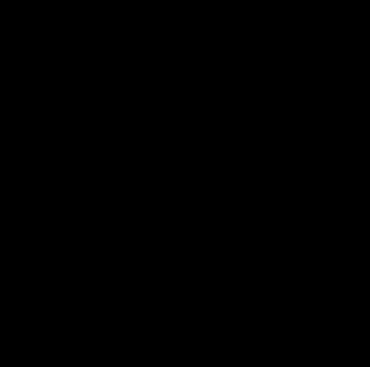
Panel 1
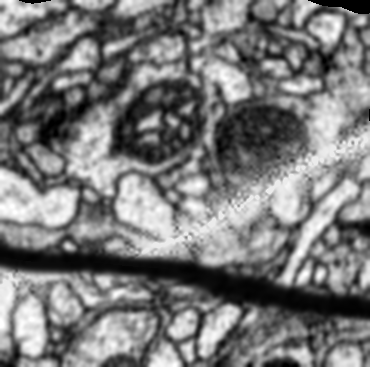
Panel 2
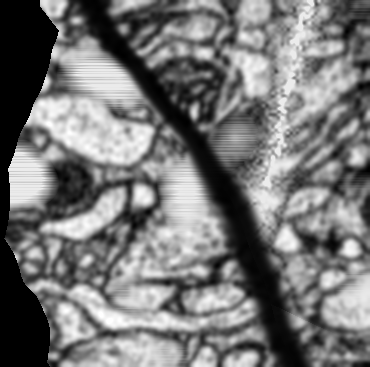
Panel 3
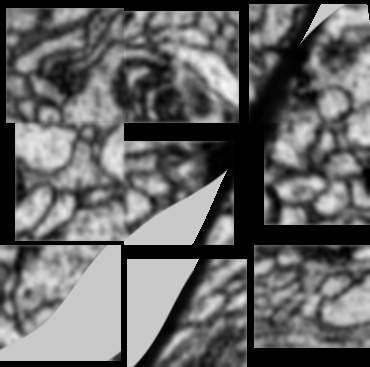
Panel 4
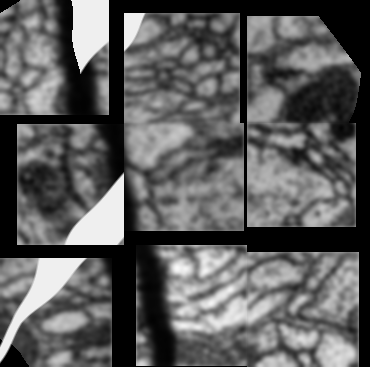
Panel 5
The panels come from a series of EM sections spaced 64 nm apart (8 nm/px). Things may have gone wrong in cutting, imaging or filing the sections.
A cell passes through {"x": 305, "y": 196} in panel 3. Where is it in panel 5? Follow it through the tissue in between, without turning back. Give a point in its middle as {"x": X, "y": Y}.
{"x": 17, "y": 288}

